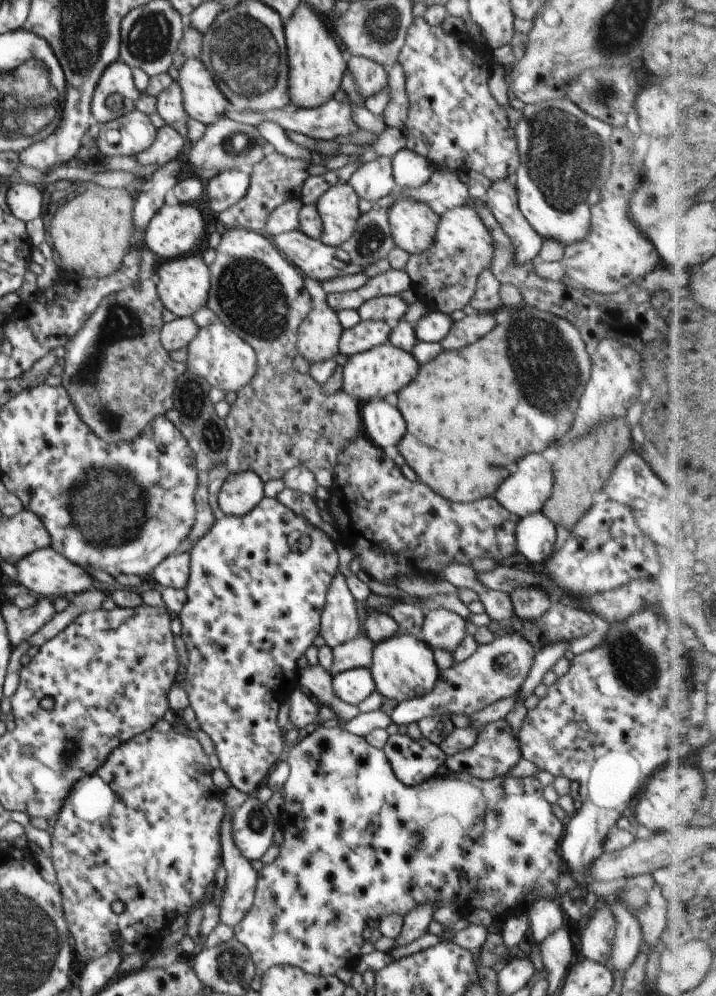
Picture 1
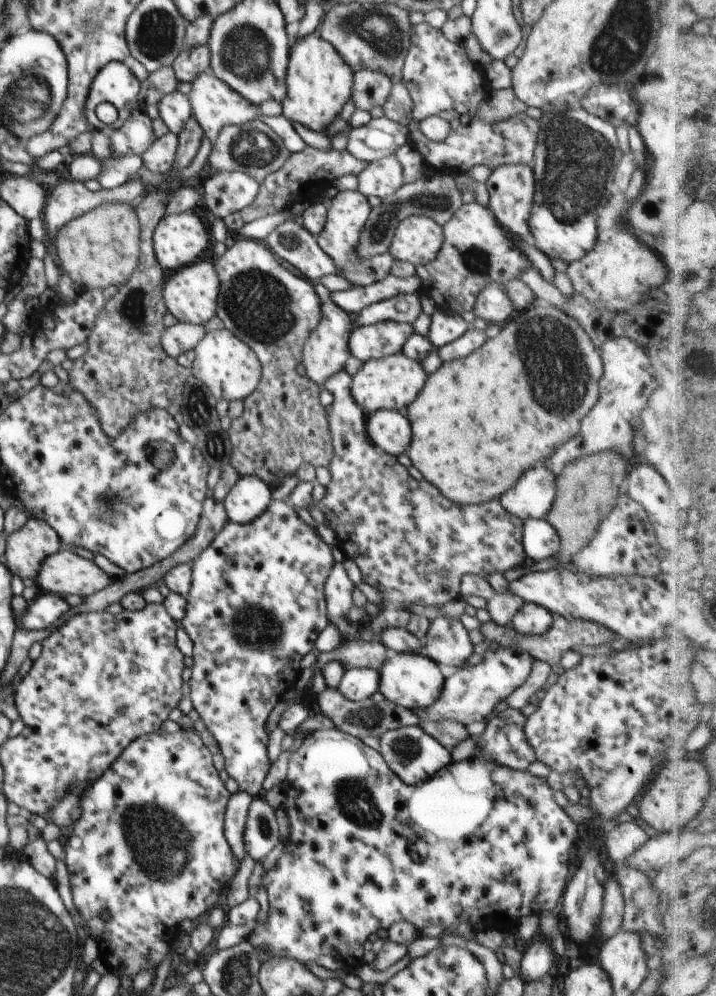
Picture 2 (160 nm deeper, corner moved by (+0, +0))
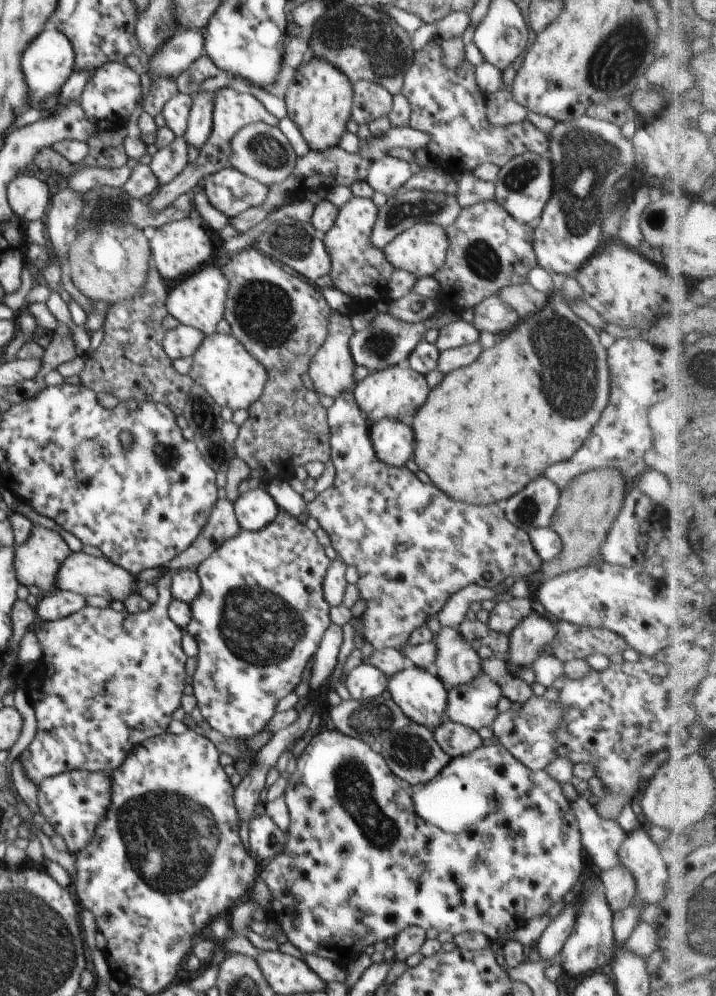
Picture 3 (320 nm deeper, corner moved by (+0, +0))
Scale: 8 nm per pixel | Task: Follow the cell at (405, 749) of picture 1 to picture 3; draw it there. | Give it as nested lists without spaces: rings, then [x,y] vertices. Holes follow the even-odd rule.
[[[412,723],[399,730],[394,730],[382,744],[381,756],[386,760],[389,770],[398,778],[410,784],[424,784],[433,780],[452,760],[436,743],[432,730],[428,727]]]

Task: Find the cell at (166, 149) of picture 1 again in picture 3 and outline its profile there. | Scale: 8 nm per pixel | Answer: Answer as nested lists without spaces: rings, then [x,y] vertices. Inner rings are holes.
[[[175,138],[168,146],[157,150],[152,155],[149,168],[158,178],[159,185],[168,184],[180,172],[189,168],[187,156],[188,145],[183,138]]]

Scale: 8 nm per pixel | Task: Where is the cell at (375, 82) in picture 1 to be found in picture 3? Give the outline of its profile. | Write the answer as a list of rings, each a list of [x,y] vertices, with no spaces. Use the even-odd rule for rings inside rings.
[[[360,80],[353,84],[351,118],[358,125],[369,124],[392,112],[393,95],[376,82]]]

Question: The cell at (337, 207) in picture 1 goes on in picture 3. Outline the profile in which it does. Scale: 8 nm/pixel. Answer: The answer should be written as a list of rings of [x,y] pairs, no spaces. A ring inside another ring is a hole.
[[[354,196],[338,210],[334,226],[321,235],[324,248],[331,260],[331,272],[328,275],[332,278],[335,289],[344,292],[347,296],[352,296],[357,306],[366,300],[376,304],[390,299],[389,281],[395,269],[383,252],[374,248],[370,242],[376,214],[378,214],[378,207],[370,198]]]

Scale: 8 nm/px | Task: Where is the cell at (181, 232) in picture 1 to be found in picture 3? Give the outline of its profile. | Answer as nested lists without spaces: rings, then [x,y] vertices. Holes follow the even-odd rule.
[[[187,217],[174,220],[149,232],[152,264],[163,280],[178,280],[204,267],[212,256],[212,242],[208,232]]]

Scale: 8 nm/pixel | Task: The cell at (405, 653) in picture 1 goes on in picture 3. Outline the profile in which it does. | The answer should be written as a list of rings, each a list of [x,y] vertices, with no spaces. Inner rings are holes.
[[[417,665],[404,668],[388,677],[388,691],[392,696],[393,702],[410,718],[413,723],[417,723],[434,730],[446,719],[446,700],[448,693],[444,684],[438,676],[428,672]]]

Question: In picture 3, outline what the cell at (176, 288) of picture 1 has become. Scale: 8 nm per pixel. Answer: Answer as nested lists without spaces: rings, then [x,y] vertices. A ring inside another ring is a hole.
[[[206,264],[193,274],[183,277],[180,282],[169,290],[166,308],[180,325],[200,330],[205,336],[216,333],[216,325],[224,318],[225,303],[228,299],[229,283],[221,270]]]

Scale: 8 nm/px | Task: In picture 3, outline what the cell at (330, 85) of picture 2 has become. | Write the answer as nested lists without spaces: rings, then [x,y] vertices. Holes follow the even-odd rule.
[[[310,55],[310,58],[307,61],[303,61],[298,66],[298,69],[295,70],[294,80],[289,82],[284,100],[287,117],[300,130],[309,149],[324,152],[328,148],[337,147],[340,138],[344,136],[344,132],[347,130],[346,124],[351,118],[353,106],[353,83],[348,79],[346,73],[338,70],[328,60],[322,60],[322,56]]]

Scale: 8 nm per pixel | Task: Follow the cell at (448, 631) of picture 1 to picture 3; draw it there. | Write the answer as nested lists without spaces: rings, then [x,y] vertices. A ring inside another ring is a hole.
[[[442,626],[433,641],[437,676],[442,683],[458,687],[483,673],[480,656],[456,627]]]

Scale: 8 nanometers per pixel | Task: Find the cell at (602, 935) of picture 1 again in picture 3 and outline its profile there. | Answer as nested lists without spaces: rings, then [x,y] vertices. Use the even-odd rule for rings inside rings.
[[[623,865],[599,875],[604,886],[607,904],[614,915],[620,914],[633,903],[635,880]]]

